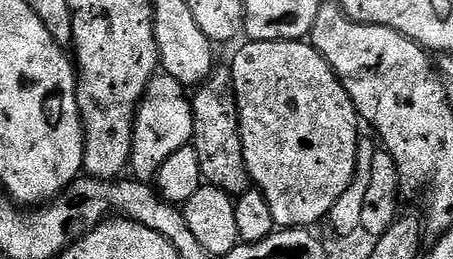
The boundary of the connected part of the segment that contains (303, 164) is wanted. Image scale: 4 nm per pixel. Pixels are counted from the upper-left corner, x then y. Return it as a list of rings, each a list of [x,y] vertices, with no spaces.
[[[296,39],[295,41],[252,41],[242,42],[242,47],[233,55],[231,70],[233,72],[233,84],[235,85],[235,97],[237,98],[237,112],[239,113],[239,125],[241,126],[241,144],[243,145],[243,157],[247,165],[247,173],[252,186],[267,197],[267,206],[271,208],[271,217],[275,217],[277,227],[281,229],[309,229],[328,216],[335,201],[343,196],[347,187],[351,185],[352,177],[355,175],[356,145],[359,138],[357,123],[359,116],[347,89],[339,81],[339,77],[327,65],[325,58],[314,49],[313,44],[308,41]]]

